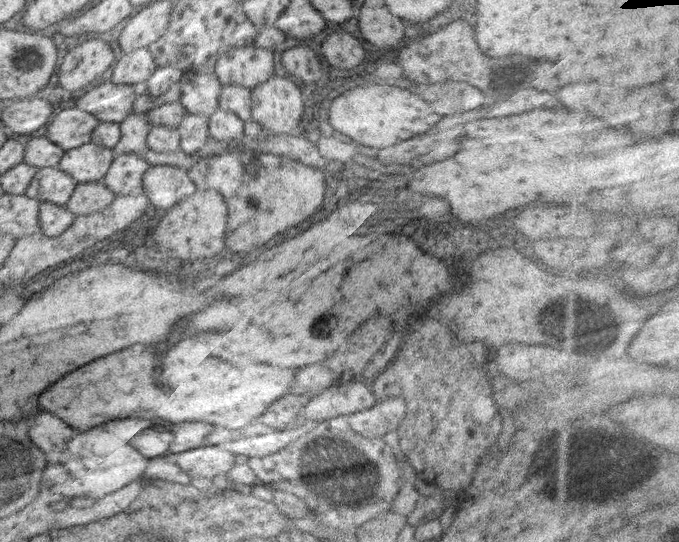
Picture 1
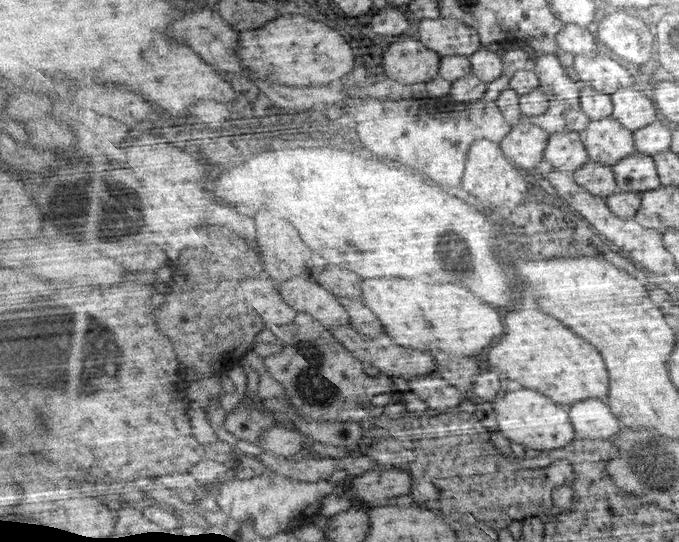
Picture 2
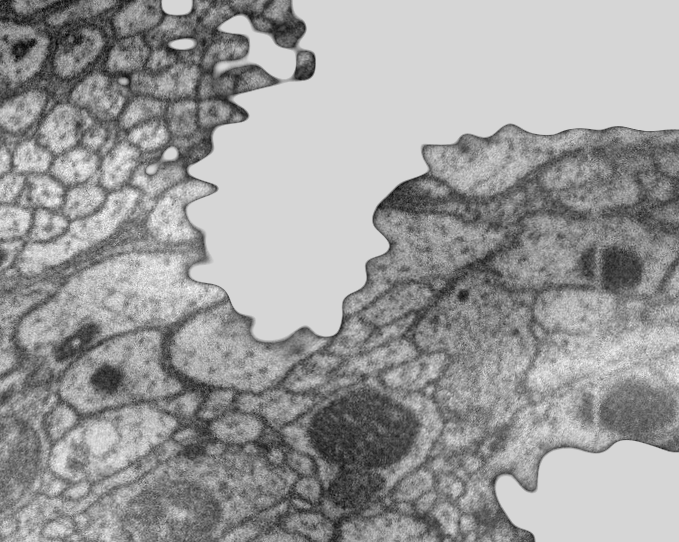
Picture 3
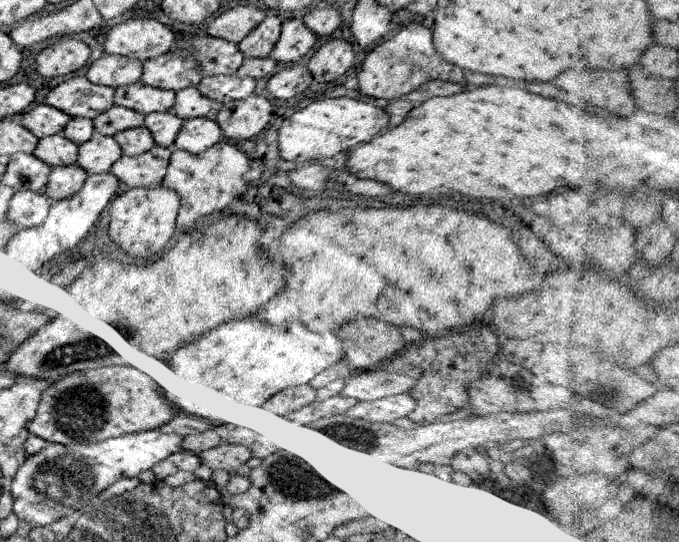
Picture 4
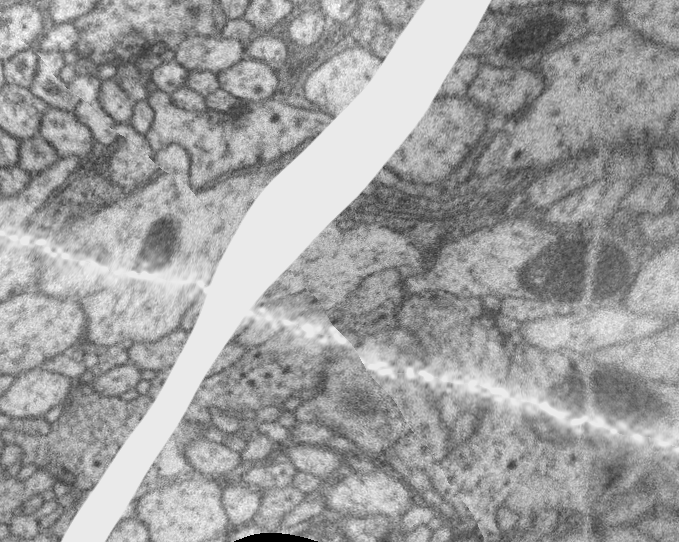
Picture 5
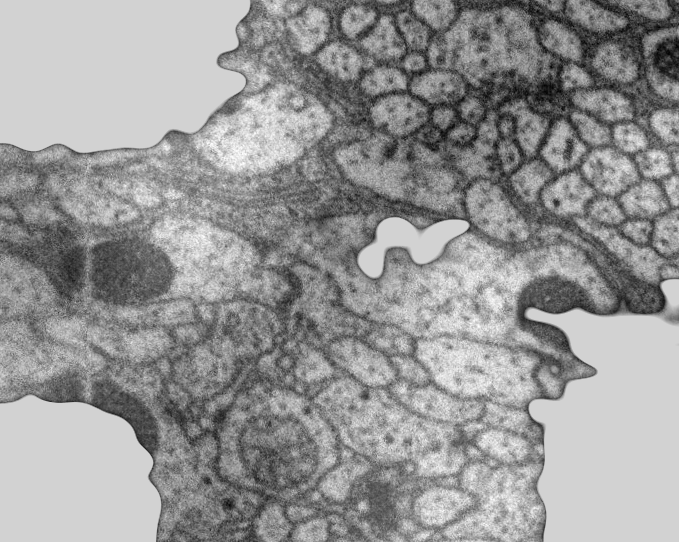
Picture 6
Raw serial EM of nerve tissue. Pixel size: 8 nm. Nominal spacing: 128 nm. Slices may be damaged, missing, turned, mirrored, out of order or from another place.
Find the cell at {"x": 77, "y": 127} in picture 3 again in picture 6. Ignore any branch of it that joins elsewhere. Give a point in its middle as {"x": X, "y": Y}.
{"x": 629, "y": 137}

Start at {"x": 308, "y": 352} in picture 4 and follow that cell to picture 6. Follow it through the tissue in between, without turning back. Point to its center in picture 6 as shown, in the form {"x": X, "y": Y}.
{"x": 506, "y": 377}

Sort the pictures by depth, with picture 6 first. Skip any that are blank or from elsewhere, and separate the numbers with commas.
6, 5, 2, 1, 3, 4

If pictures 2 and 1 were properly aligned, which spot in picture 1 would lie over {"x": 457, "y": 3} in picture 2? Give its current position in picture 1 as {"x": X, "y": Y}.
{"x": 239, "y": 33}

